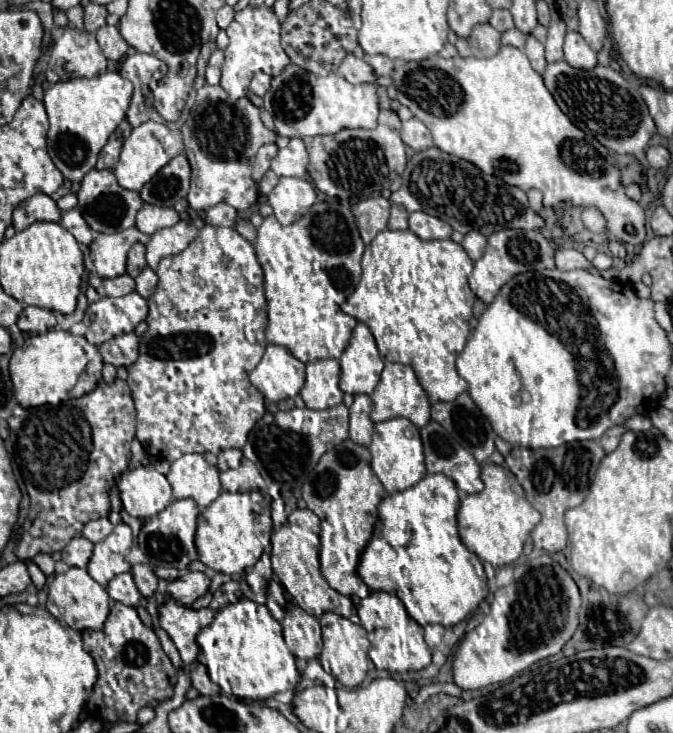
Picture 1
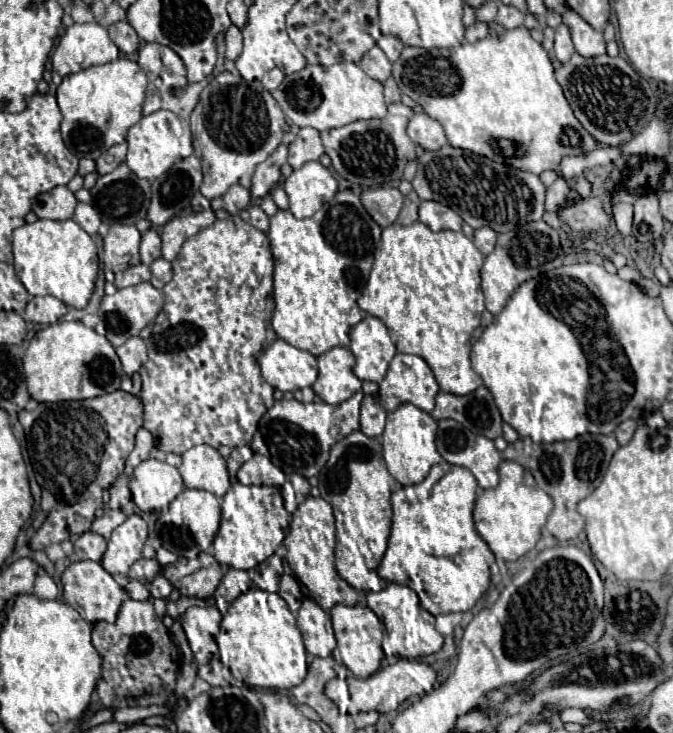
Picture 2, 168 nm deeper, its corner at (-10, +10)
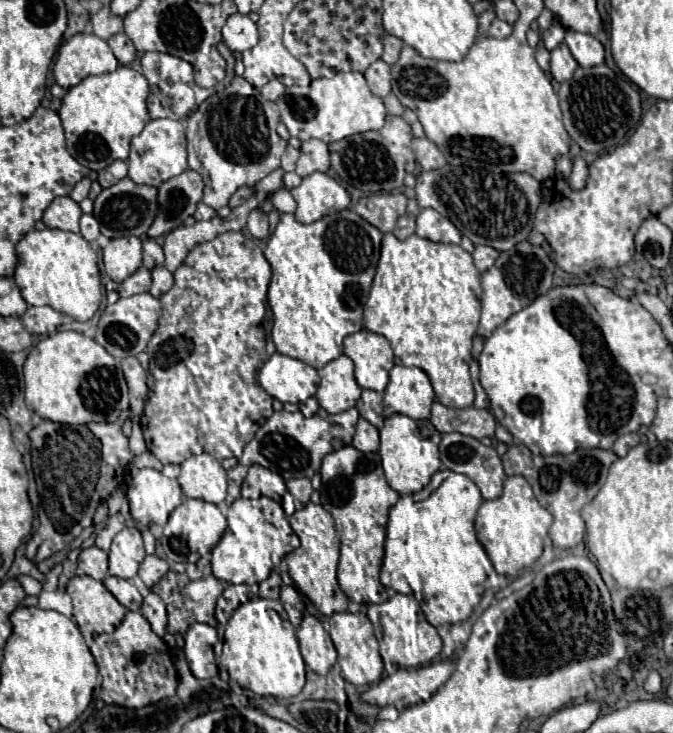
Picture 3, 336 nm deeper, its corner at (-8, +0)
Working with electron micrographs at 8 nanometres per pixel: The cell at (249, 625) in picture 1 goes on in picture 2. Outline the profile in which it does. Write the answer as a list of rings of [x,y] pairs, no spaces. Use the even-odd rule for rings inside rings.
[[[250,588],[250,592],[238,596],[230,604],[228,614],[223,616],[220,634],[215,640],[222,664],[246,686],[284,690],[298,686],[306,678],[306,650],[302,634],[284,598],[274,592]]]

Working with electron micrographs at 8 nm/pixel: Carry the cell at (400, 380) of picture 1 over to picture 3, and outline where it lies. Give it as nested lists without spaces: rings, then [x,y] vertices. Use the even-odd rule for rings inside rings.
[[[394,366],[384,390],[384,414],[404,414],[414,420],[430,418],[430,406],[436,396],[424,370]]]

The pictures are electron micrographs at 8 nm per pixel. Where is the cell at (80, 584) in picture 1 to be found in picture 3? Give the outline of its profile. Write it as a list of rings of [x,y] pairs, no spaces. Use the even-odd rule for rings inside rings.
[[[90,576],[70,578],[66,592],[72,596],[74,620],[78,622],[82,634],[102,634],[114,632],[122,622],[126,608],[112,596],[112,592]]]

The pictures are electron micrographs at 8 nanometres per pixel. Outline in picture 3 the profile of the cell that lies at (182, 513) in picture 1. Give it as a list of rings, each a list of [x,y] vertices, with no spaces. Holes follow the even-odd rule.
[[[186,498],[168,518],[164,526],[164,534],[160,538],[162,550],[170,562],[196,562],[198,558],[210,558],[212,548],[218,544],[226,530],[226,518],[218,510],[218,506],[208,504],[204,500]]]

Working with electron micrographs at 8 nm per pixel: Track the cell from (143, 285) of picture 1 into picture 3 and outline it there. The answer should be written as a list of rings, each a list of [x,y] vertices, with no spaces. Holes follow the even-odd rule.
[[[156,266],[152,270],[152,288],[150,288],[150,294],[154,298],[160,298],[164,292],[168,292],[174,284],[174,278],[172,278],[172,272],[168,272],[164,266]]]

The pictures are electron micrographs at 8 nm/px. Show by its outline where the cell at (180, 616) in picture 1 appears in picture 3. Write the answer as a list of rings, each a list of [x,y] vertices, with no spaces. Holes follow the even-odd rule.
[[[192,624],[184,636],[184,654],[188,666],[196,678],[209,679],[218,673],[212,656],[214,644],[218,644],[218,632],[210,624]]]

